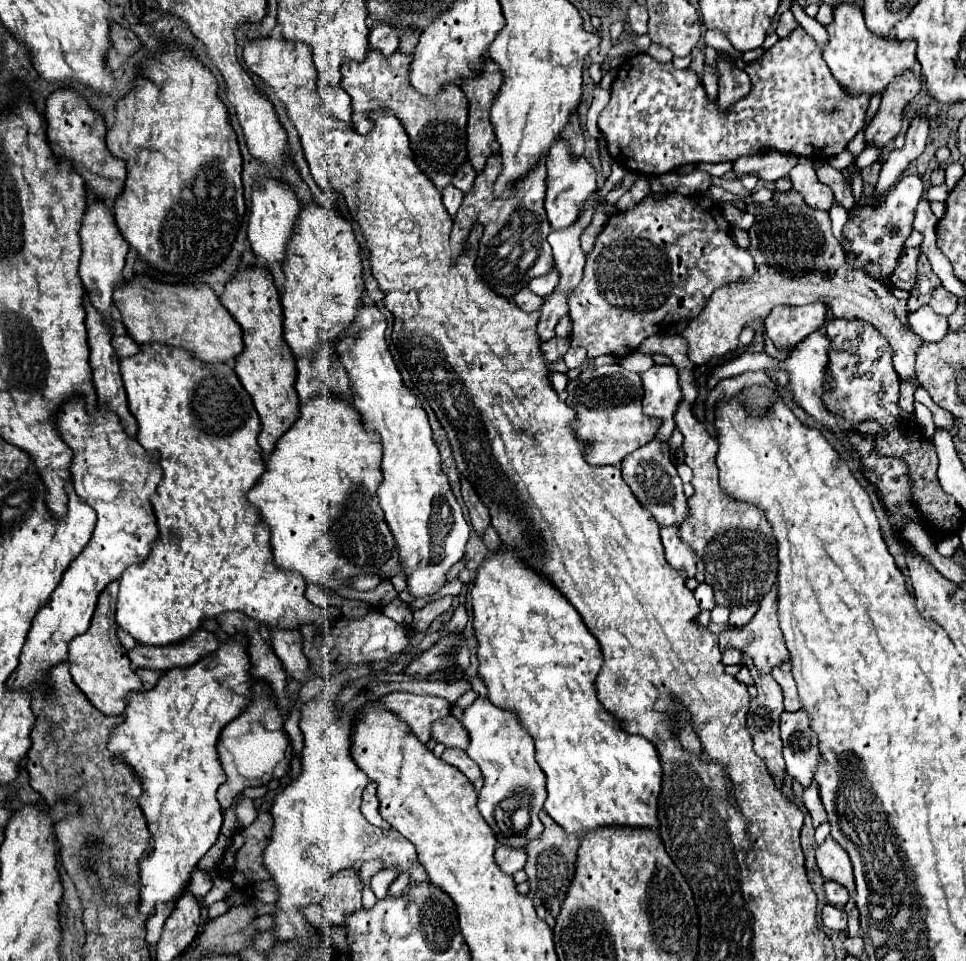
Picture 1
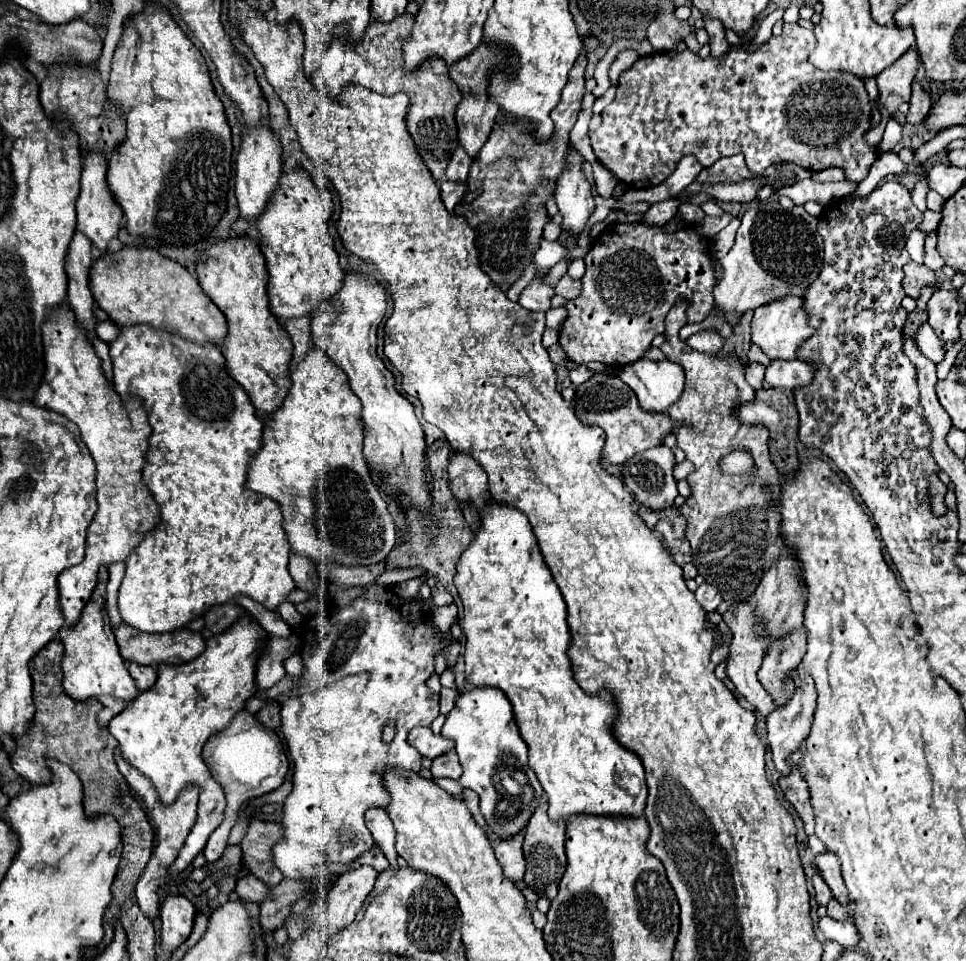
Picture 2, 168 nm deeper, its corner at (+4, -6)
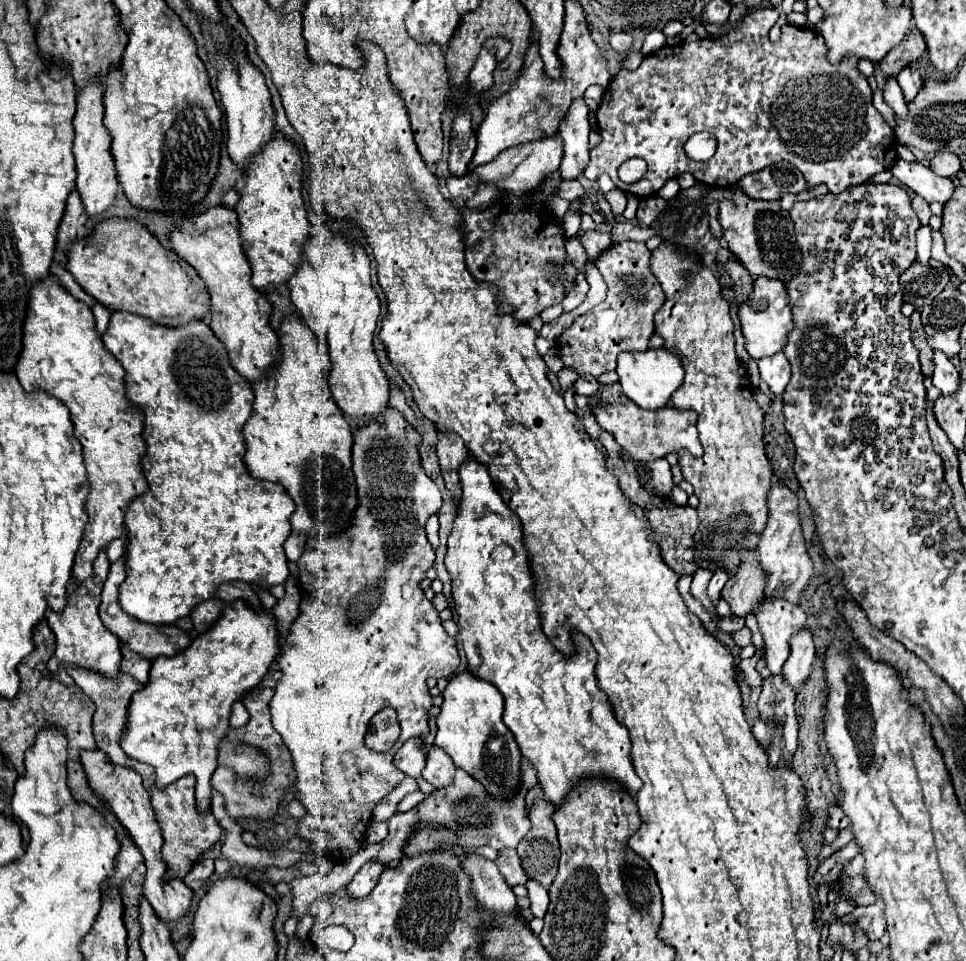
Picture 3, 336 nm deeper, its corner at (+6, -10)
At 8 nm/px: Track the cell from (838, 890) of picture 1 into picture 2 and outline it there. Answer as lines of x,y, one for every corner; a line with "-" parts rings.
815,871
815,875
813,875
813,889
815,889
817,905
827,905
829,899
833,897
833,895
831,895
831,889
827,887
827,883
823,881
823,877
821,877
819,871

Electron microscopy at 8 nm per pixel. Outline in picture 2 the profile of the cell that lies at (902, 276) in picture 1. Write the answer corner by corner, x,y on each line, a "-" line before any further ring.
915,261
907,263
905,267
905,281
903,281
903,287
907,291
909,297
917,299
921,295
921,289
923,287
939,287
941,281
937,279
935,271
931,271
929,267
925,265
919,265

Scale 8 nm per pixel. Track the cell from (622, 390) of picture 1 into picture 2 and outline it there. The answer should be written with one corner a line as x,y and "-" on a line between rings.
597,373
589,381
579,385
573,407
575,415
583,423
597,425
607,433
607,443
603,449
603,459
607,465
625,463
629,457
643,453
645,449
651,449
655,445
661,445
663,439
675,429
675,421
667,413
655,415
643,411
635,399
635,393
617,375

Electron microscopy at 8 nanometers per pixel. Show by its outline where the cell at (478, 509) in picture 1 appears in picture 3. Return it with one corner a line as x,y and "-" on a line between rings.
437,433
439,443
437,443
437,457
441,471
459,471
461,463
469,457
469,451
463,443
463,439
455,433

